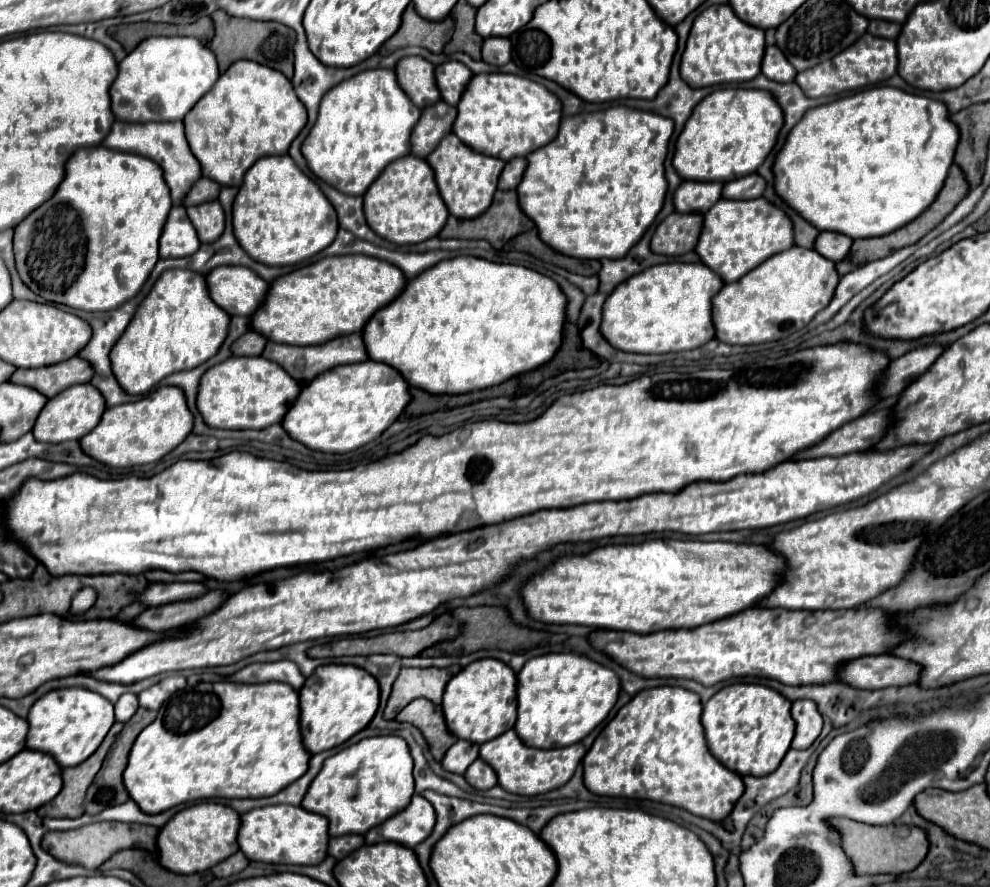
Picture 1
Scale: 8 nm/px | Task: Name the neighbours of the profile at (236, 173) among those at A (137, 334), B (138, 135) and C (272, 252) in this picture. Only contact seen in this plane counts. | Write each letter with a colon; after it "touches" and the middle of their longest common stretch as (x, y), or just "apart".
A: apart
B: touches (189, 148)
C: touches (255, 162)

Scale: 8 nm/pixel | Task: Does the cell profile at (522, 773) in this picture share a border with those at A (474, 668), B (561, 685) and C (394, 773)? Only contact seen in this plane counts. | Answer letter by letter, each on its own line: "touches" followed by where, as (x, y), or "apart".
A: touches (496, 736)
B: touches (542, 748)
C: apart

